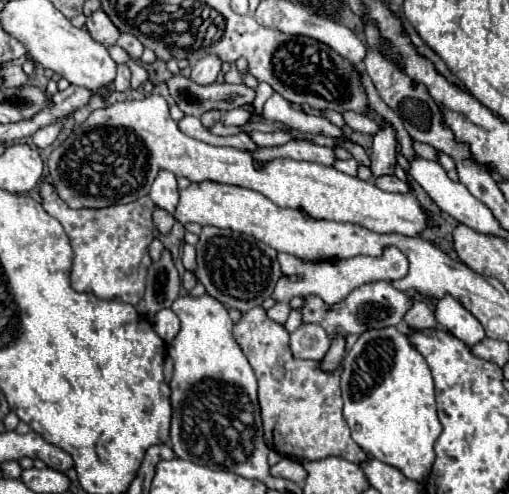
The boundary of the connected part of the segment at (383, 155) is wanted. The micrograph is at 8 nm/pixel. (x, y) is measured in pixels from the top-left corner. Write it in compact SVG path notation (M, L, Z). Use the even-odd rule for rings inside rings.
M384 124L374 136L374 146L370 154L372 178L392 176L396 166L396 132L390 124Z

